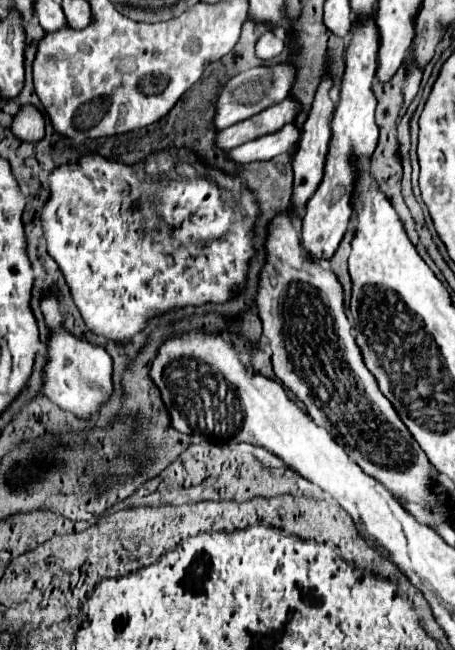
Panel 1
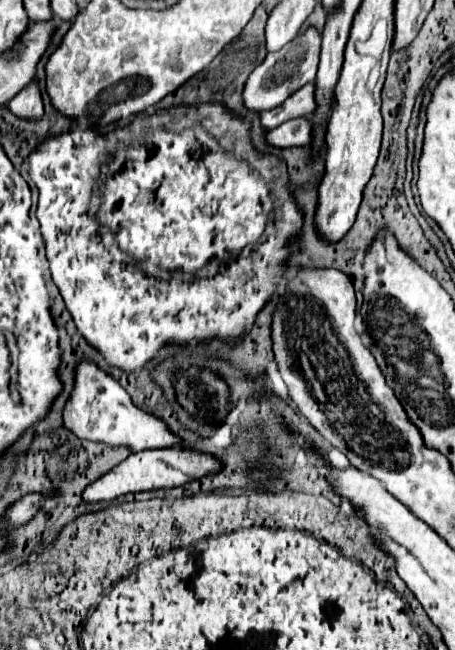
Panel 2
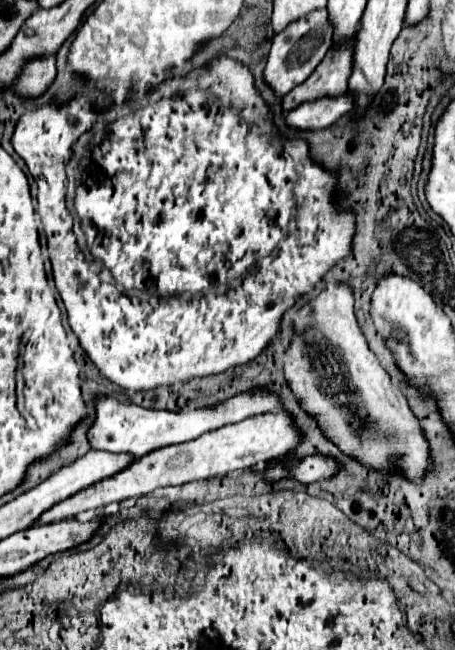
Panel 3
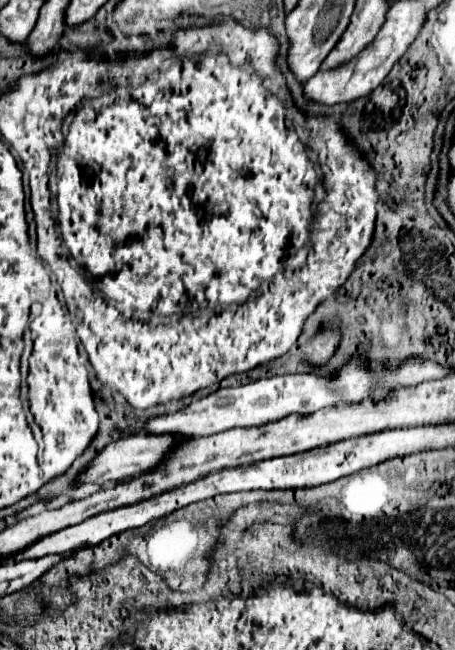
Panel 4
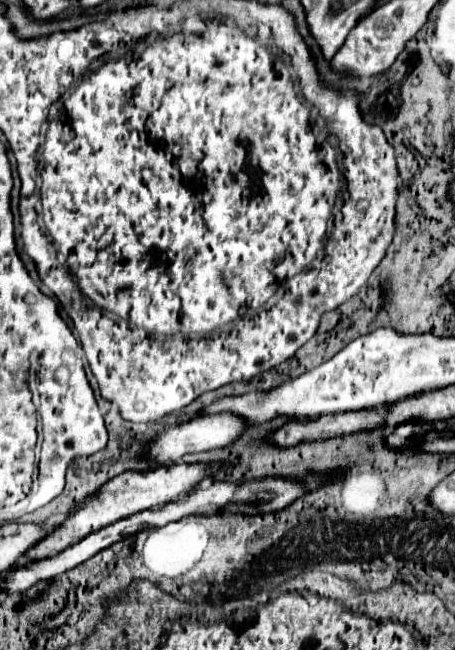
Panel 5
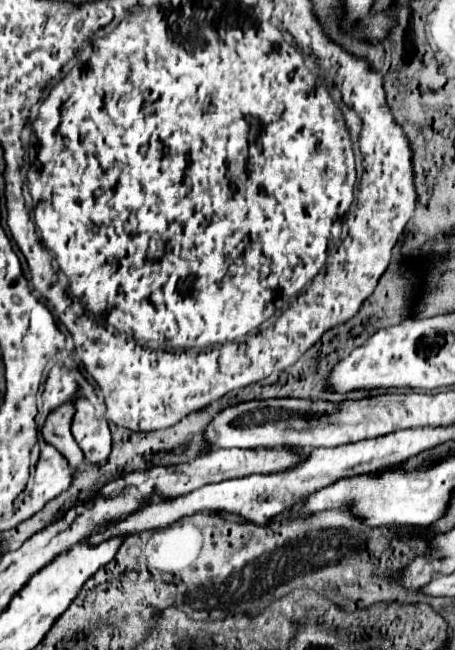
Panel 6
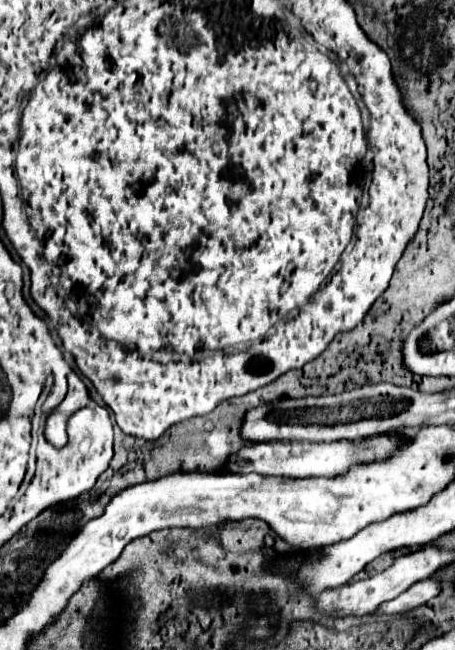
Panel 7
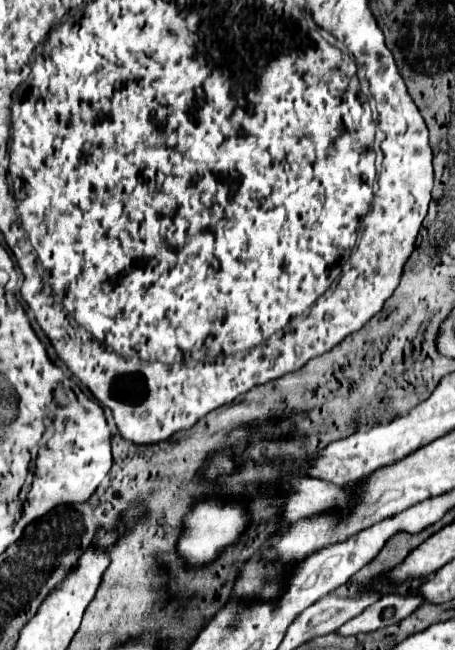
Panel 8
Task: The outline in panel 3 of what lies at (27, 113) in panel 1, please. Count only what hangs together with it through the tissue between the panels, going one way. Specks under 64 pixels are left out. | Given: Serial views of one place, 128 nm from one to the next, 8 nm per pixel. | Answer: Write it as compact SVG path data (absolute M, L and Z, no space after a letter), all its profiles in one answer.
M54 56L32 60L24 66L24 70L22 70L22 74L14 86L16 94L20 98L38 98L48 90L54 76L56 76Z

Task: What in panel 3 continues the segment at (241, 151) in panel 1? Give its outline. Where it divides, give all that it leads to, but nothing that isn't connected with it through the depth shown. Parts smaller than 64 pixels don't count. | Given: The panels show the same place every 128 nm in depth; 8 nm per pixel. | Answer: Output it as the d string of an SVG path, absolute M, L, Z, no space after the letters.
M344 94L340 98L322 98L316 102L304 102L286 116L288 130L324 130L332 126L340 116L352 108L352 96Z

